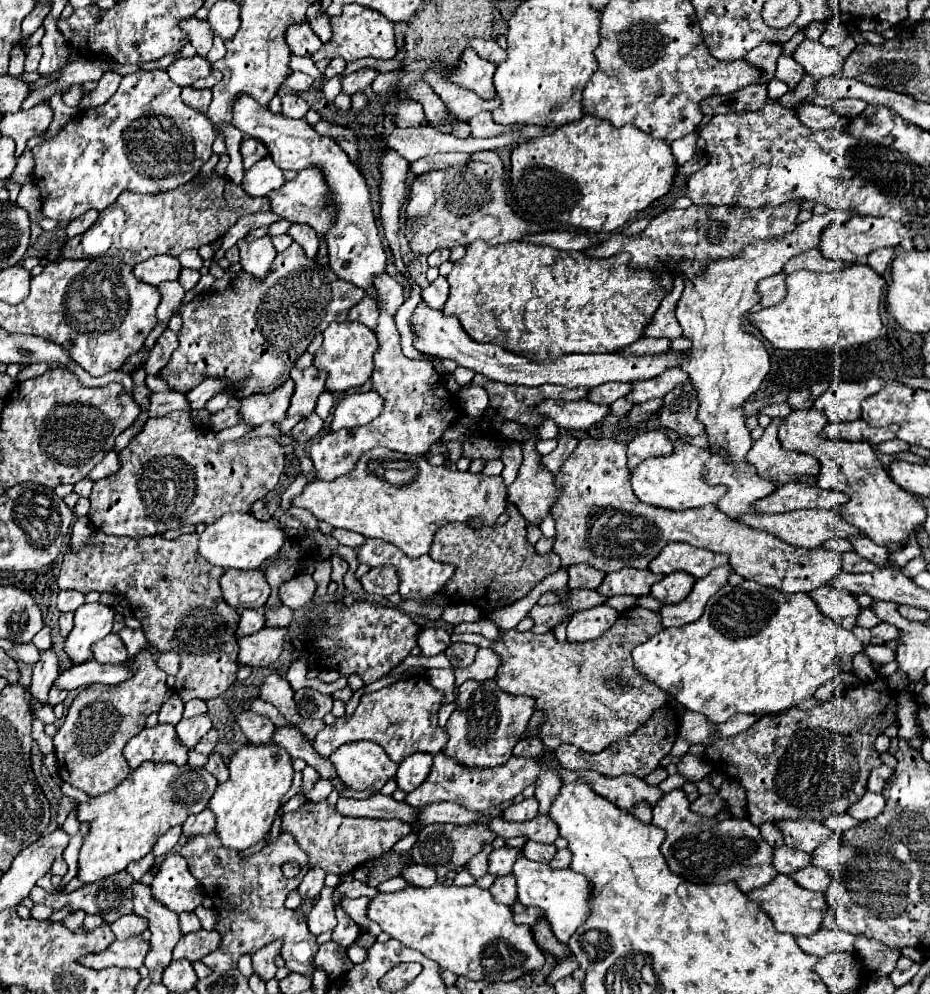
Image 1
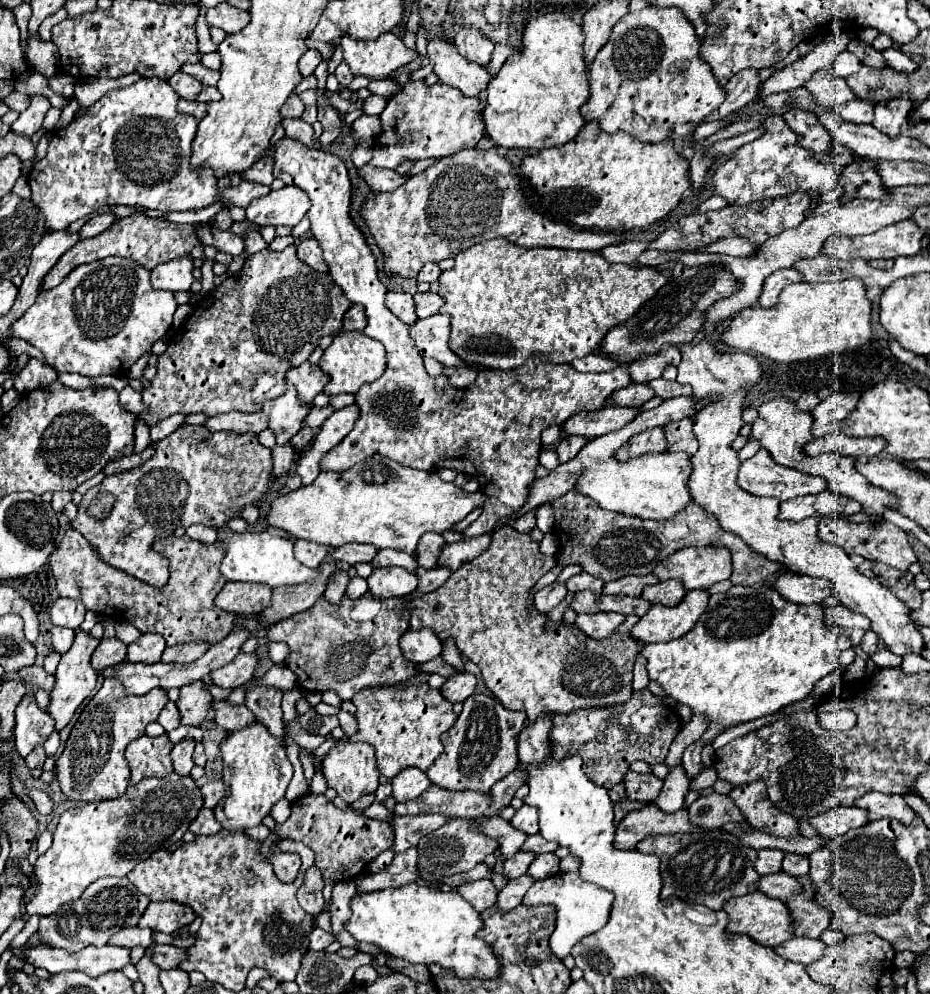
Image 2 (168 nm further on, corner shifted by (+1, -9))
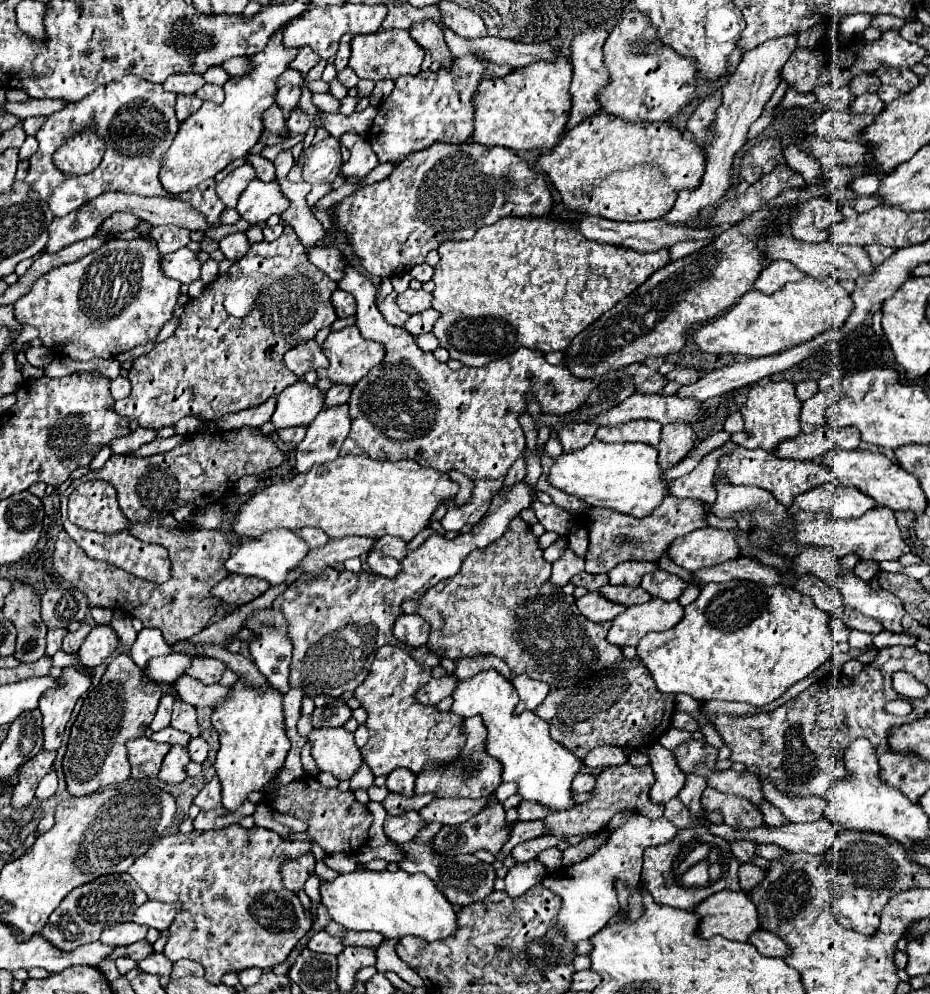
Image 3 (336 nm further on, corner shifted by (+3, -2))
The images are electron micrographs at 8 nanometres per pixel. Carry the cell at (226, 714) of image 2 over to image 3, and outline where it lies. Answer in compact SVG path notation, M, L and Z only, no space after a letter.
M187 674L175 682L175 688L177 688L177 696L195 708L199 706L215 708L217 704L221 704L221 700L227 700L227 694L229 694L229 686L223 686L223 684L207 686L207 684L201 684L199 680L193 680Z

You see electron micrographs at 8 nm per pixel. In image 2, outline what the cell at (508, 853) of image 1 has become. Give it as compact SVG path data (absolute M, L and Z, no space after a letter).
M519 851L519 855L515 855L513 859L507 859L503 863L503 873L509 877L509 879L517 879L521 877L523 873L527 873L529 865L533 863L535 855L533 853L527 853L527 851Z

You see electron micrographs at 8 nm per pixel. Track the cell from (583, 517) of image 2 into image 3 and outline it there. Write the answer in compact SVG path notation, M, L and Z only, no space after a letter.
M667 496L661 506L647 518L635 518L625 516L621 512L613 512L609 508L589 508L589 512L583 516L585 528L589 532L589 550L587 550L587 562L585 570L589 574L607 574L617 564L637 560L637 562L657 562L661 554L667 550L667 546L693 530L705 528L707 524L707 504L697 498L677 498Z

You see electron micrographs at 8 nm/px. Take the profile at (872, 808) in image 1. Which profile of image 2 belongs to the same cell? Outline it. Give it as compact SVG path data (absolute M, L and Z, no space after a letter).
M833 807L817 817L809 817L807 823L827 839L833 839L837 835L847 833L849 829L857 829L867 823L867 811L859 807Z

